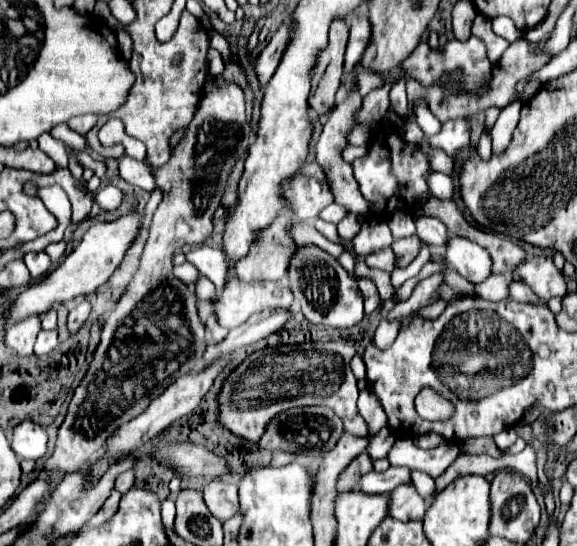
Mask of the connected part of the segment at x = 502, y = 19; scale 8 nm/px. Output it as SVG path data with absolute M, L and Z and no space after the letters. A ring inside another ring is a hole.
M497 16L497 18L491 20L491 24L493 24L495 34L503 36L507 42L513 42L513 40L521 38L521 32L515 28L515 24L511 22L511 18L507 18L507 16Z

